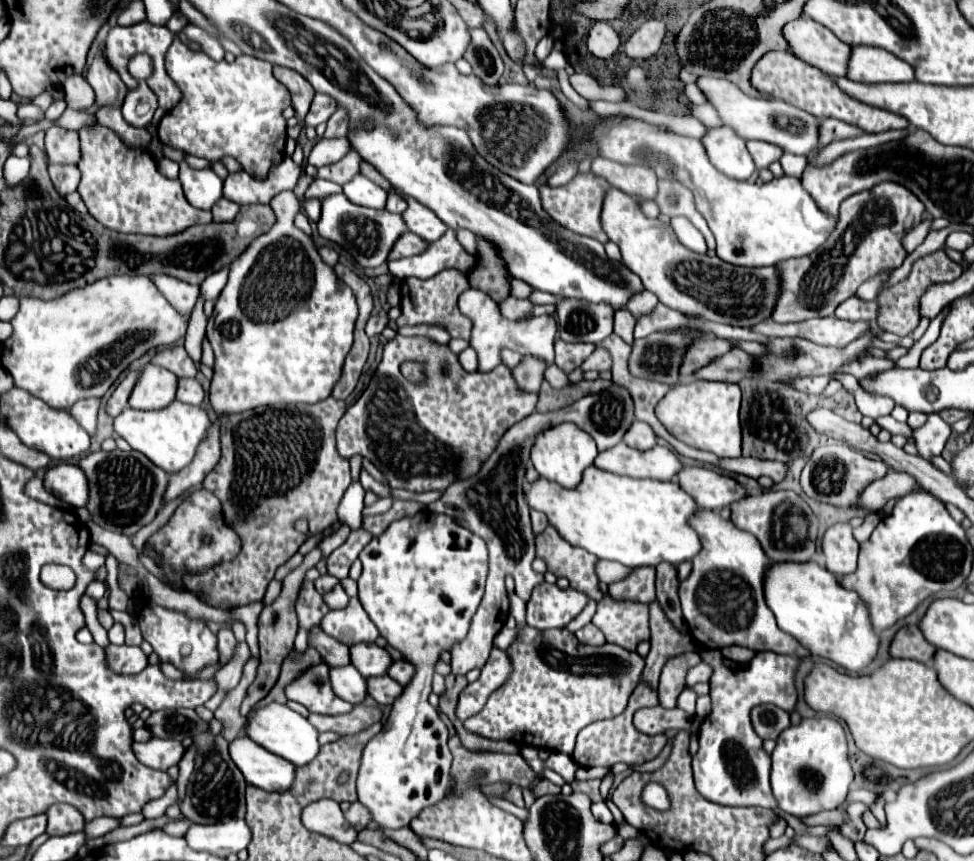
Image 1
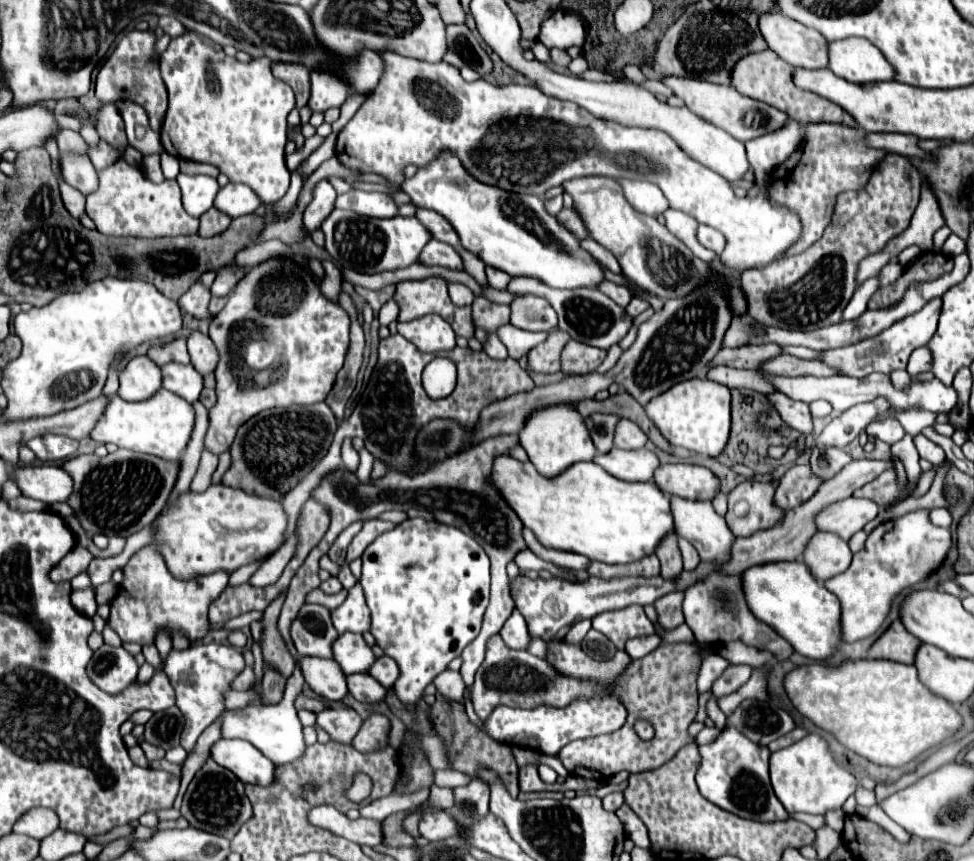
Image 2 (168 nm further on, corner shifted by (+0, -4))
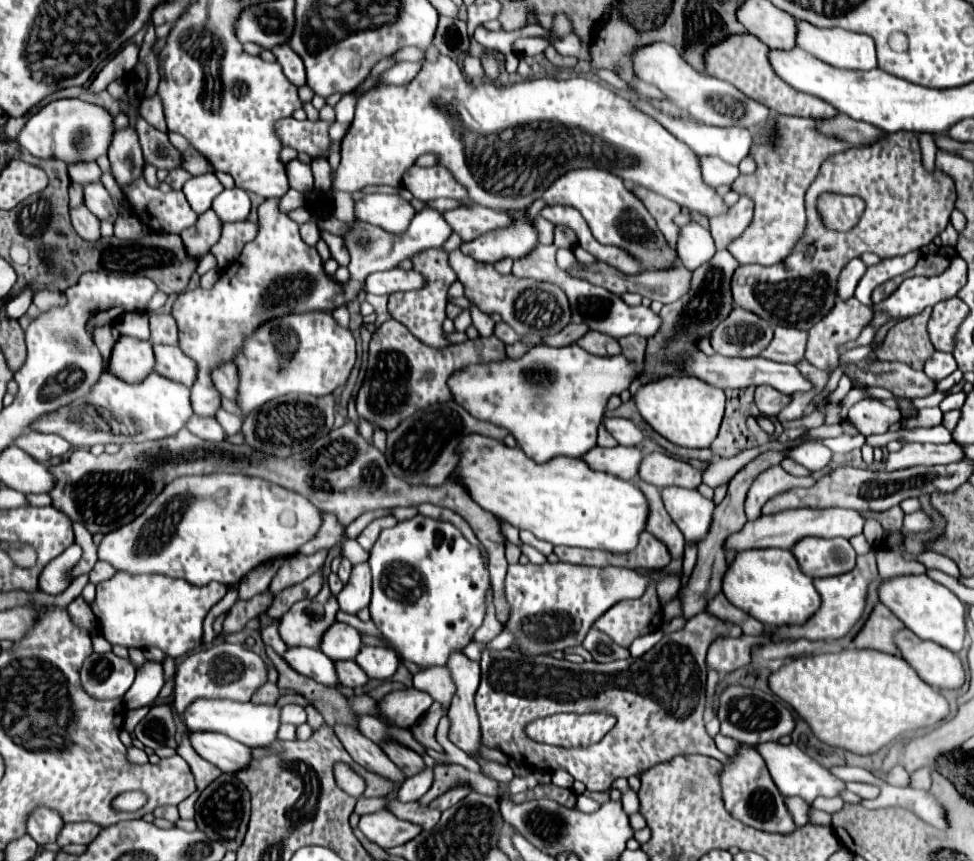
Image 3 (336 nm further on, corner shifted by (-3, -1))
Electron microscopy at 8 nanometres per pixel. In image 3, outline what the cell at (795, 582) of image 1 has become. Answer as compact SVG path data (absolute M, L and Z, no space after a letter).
M784 549L740 551L724 575L722 589L726 589L726 597L730 597L738 609L746 609L746 613L770 627L804 625L822 605L814 579L802 573L794 553Z

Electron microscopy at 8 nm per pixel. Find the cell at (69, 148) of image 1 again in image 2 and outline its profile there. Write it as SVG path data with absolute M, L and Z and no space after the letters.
M63 154L61 156L61 172L63 172L63 180L69 186L77 188L83 196L95 192L95 188L99 186L97 172L87 156Z

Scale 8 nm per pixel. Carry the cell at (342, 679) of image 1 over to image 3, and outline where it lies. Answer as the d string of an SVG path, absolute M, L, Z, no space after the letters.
M288 649L284 659L300 675L306 675L328 687L340 685L334 661L330 657L326 657L320 649Z

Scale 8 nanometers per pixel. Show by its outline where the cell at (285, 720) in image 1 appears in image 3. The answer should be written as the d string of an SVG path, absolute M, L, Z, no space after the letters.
M202 699L194 701L190 709L186 711L186 727L190 731L212 731L212 733L224 733L252 749L266 747L278 741L278 729L282 725L280 721L282 707L278 705L262 705L262 703L236 703L226 699Z

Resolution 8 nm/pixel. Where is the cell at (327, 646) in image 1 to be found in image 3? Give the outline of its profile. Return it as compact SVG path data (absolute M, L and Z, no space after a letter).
M326 561L326 565L322 567L324 573L324 587L322 591L314 597L314 599L304 599L292 605L292 609L288 609L288 613L282 615L280 619L280 637L288 647L320 647L322 635L330 629L332 623L336 623L336 613L338 613L338 601L336 597L330 593L328 589L328 575L330 575L330 565Z

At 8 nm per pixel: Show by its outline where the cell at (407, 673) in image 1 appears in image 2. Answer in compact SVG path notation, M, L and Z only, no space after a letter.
M381 656L375 660L373 668L369 670L369 674L383 686L383 688L391 688L395 684L395 680L399 678L399 668L397 664L389 658L389 656Z

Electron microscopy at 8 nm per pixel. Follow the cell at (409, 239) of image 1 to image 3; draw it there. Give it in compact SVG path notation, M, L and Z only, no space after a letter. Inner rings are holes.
M460 249L448 253L448 265L458 275L460 283L464 285L464 295L472 299L480 311L484 313L498 313L504 323L508 323L514 331L526 335L550 335L562 331L570 323L570 307L566 295L550 283L530 281L530 279L514 279L512 275L502 277L494 271L488 263L478 263L472 257L464 255ZM546 313L550 313L546 317Z

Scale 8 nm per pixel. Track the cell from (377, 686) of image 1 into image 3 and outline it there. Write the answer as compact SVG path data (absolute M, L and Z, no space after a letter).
M338 661L336 669L338 669L340 685L344 685L344 687L352 687L352 689L364 687L370 679L366 673L362 673L362 669L358 667L356 661Z

